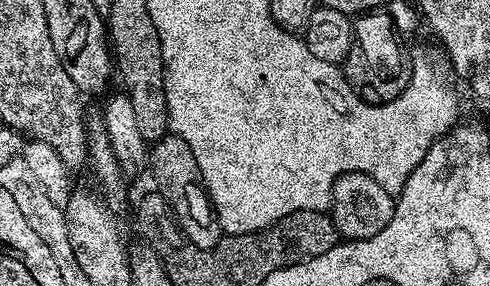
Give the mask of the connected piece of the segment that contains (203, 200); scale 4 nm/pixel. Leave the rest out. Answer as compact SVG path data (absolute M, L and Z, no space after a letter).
M171 133L151 144L148 152L148 163L152 167L152 179L157 183L158 193L163 197L176 224L180 227L180 233L195 247L201 247L207 251L213 245L219 243L222 238L220 223L216 220L216 211L212 208L212 202L208 199L208 190L204 187L204 178L198 169L198 161L194 161L194 153L190 153L190 145L182 141L182 137Z

